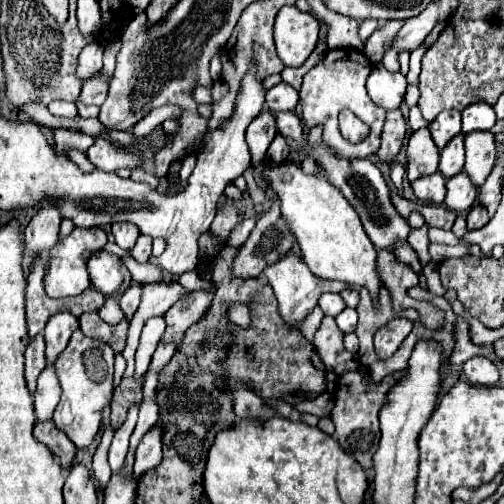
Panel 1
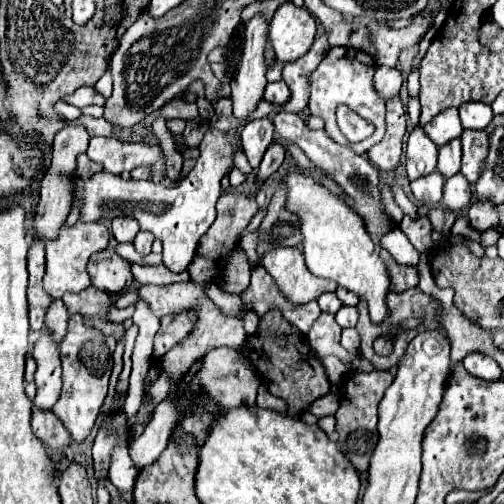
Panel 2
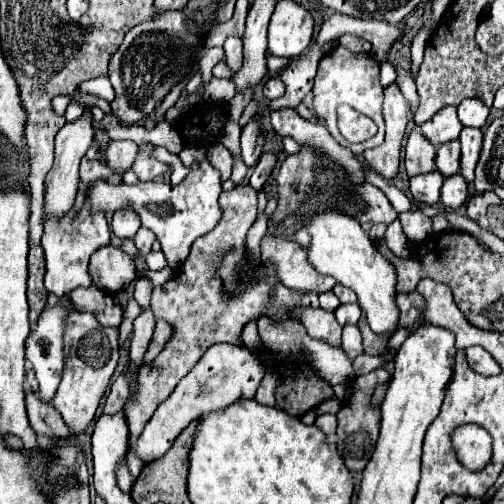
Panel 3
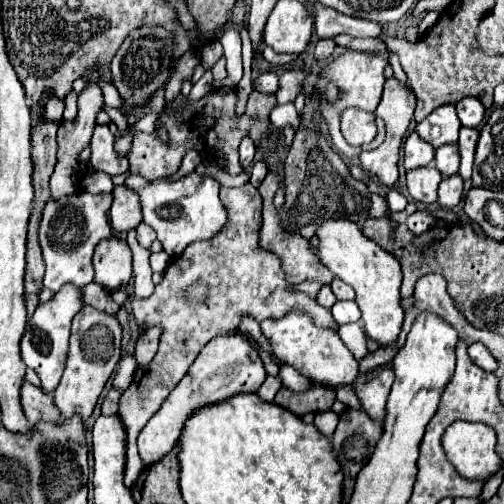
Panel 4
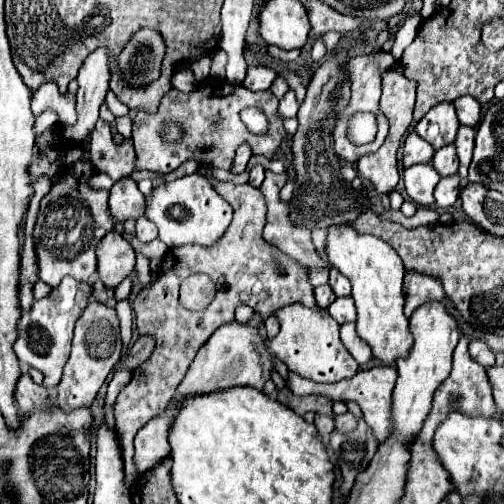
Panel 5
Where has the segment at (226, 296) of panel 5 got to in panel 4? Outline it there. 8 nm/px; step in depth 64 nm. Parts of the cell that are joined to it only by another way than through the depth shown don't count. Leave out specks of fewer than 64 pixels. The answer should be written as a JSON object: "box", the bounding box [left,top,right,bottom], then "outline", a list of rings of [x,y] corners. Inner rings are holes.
{"box":[120,184,338,486],"outline":[[[244,184],[240,188],[220,188],[220,200],[228,212],[228,220],[224,224],[224,228],[210,240],[200,240],[190,244],[182,256],[174,256],[170,260],[170,266],[164,272],[164,280],[162,284],[156,286],[154,294],[148,300],[136,300],[132,298],[130,302],[130,314],[138,324],[146,324],[148,328],[160,324],[164,328],[162,338],[160,338],[160,348],[158,354],[154,356],[152,364],[148,364],[148,368],[140,368],[134,374],[132,384],[128,386],[128,390],[122,394],[120,398],[120,418],[124,420],[124,428],[126,428],[126,450],[128,450],[128,458],[126,458],[126,476],[124,482],[126,486],[132,486],[142,470],[142,460],[138,456],[136,450],[136,438],[140,434],[140,430],[146,426],[146,422],[150,420],[150,416],[160,408],[160,404],[168,398],[168,394],[176,388],[176,384],[184,378],[184,374],[188,372],[188,368],[192,366],[192,362],[196,360],[196,356],[200,354],[200,350],[216,336],[226,336],[238,330],[238,324],[244,316],[252,316],[256,322],[262,322],[266,318],[282,318],[288,312],[302,312],[306,316],[312,318],[312,322],[320,328],[330,328],[330,330],[338,330],[338,324],[332,318],[332,312],[328,308],[318,306],[316,300],[312,300],[308,294],[302,292],[290,292],[288,290],[288,282],[284,280],[284,270],[280,268],[280,258],[272,256],[272,252],[264,252],[258,244],[258,224],[262,218],[262,198],[260,192],[252,186],[252,184]],[[192,284],[204,284],[208,288],[208,296],[204,298],[202,304],[190,304],[188,302],[188,286]]]}

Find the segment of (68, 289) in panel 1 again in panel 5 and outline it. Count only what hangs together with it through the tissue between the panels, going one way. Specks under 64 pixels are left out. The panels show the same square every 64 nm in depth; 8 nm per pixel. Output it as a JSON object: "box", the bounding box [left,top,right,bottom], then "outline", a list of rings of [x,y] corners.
{"box":[34,144,114,288],"outline":[[[88,144],[86,146],[86,154],[74,162],[68,168],[68,176],[64,176],[64,180],[60,184],[54,184],[52,190],[48,192],[48,196],[44,196],[42,206],[40,206],[40,216],[34,228],[34,240],[36,240],[36,252],[40,256],[40,280],[46,282],[48,286],[56,288],[64,276],[72,276],[78,282],[88,282],[92,278],[92,274],[96,272],[96,244],[100,242],[102,236],[106,236],[112,228],[114,228],[114,220],[108,212],[108,192],[106,190],[92,190],[88,186],[88,180],[94,176],[94,168],[88,156]]]}

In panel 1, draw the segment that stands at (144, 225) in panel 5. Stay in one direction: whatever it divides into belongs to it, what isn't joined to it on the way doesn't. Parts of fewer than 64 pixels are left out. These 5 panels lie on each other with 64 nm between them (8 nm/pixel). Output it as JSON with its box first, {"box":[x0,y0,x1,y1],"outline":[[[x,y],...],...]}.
{"box":[130,236,152,262],"outline":[[[140,236],[130,254],[136,262],[148,262],[150,256],[152,256],[152,238],[150,236]]]}

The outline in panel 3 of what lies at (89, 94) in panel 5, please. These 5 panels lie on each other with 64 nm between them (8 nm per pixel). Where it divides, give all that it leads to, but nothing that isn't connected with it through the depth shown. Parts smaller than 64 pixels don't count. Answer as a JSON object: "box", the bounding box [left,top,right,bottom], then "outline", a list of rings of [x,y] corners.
{"box":[44,110,94,220],"outline":[[[86,110],[82,114],[82,118],[78,118],[76,122],[66,122],[66,126],[56,134],[56,150],[54,150],[54,166],[50,168],[50,172],[46,174],[44,180],[44,220],[48,218],[62,218],[70,212],[76,192],[78,192],[78,164],[80,158],[86,154],[86,150],[90,148],[90,142],[94,138],[94,130],[92,130],[92,114],[90,110]]]}

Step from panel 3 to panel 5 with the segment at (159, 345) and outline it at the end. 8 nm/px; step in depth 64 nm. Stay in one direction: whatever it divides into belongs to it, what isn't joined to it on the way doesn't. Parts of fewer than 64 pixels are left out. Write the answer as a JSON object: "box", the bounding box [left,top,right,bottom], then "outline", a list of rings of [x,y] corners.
{"box":[124,336,156,370],"outline":[[[140,336],[132,348],[130,348],[130,356],[124,360],[124,364],[130,368],[130,370],[136,370],[140,364],[144,364],[150,356],[152,356],[152,350],[154,350],[156,342],[152,336]]]}

